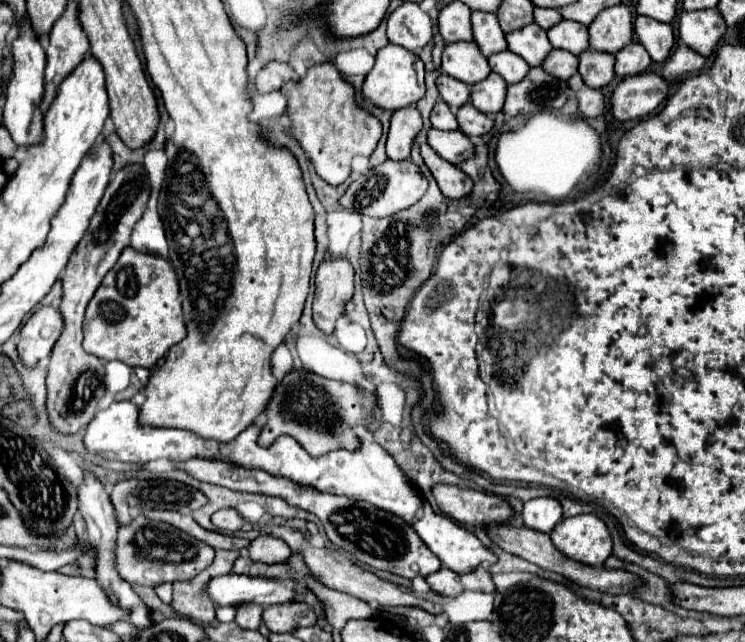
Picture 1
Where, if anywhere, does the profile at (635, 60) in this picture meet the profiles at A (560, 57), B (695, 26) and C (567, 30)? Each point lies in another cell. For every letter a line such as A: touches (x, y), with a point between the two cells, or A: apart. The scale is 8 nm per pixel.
A: apart
B: apart
C: apart

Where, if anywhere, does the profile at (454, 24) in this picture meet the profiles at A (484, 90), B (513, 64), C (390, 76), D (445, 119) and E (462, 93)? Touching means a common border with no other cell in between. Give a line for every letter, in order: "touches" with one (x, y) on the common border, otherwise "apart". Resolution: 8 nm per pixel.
A: apart
B: apart
C: apart
D: apart
E: apart

